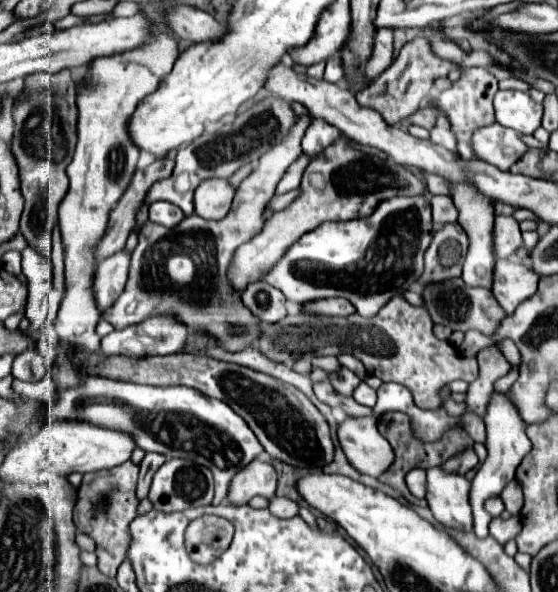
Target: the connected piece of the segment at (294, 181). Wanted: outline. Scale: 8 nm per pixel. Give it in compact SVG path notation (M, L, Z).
M304 154L288 168L288 172L284 174L284 178L278 182L278 188L276 188L276 194L286 194L286 192L290 192L290 190L294 190L294 188L298 188L300 186L300 178L302 178L302 172L304 172L304 168L308 166L308 162L310 160L306 160L304 158Z

